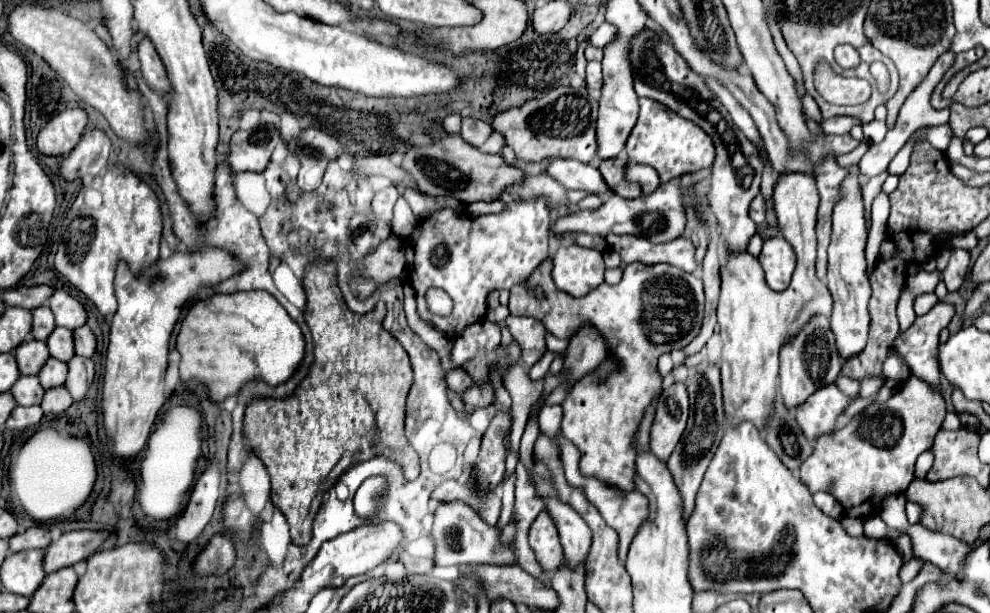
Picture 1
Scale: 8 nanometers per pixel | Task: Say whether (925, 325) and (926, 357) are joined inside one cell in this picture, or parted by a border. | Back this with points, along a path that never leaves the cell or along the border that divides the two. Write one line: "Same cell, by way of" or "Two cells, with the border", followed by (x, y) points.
Same cell, by way of (930, 342)

